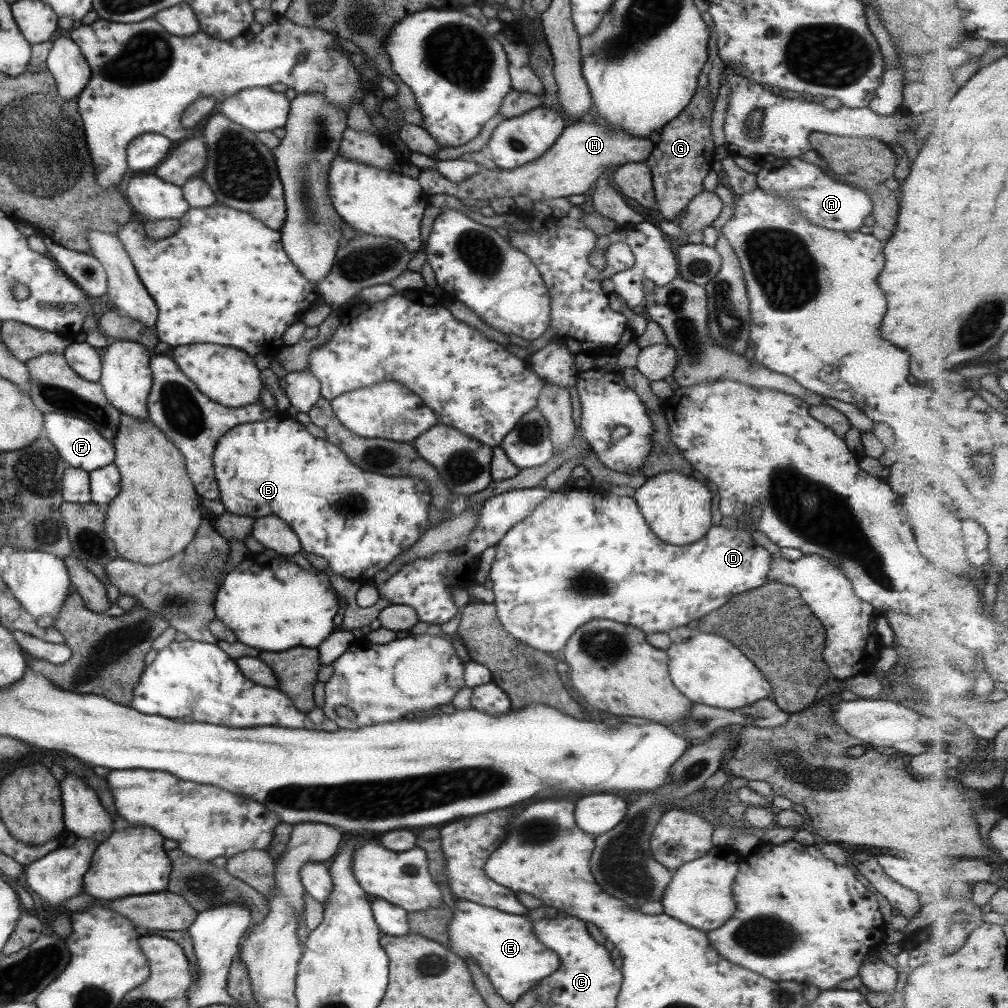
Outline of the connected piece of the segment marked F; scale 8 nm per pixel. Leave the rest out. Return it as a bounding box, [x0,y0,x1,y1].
[43,412,114,474]

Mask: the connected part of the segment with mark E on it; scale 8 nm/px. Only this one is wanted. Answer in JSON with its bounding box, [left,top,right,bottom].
[445,898,560,1003]

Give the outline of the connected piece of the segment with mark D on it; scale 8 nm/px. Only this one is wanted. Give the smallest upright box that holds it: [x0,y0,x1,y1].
[489,488,771,654]

